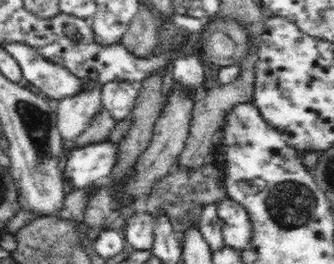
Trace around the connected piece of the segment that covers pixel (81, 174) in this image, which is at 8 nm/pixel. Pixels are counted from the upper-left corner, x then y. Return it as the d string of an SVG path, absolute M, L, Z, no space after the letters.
M107 139L84 148L74 148L63 174L72 188L90 188L107 181L118 160L119 144Z

